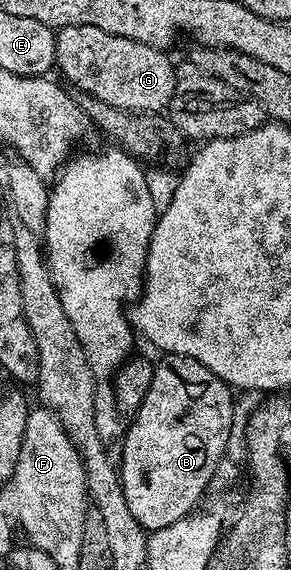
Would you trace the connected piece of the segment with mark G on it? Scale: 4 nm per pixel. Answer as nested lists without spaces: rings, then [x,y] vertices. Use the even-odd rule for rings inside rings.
[[[66,26],[56,32],[55,67],[58,72],[60,68],[61,74],[65,76],[63,79],[73,89],[81,88],[79,91],[83,95],[93,96],[102,102],[110,102],[110,106],[118,106],[118,110],[127,112],[160,114],[167,109],[170,98],[174,94],[176,81],[176,64],[168,55],[167,51],[154,46],[146,46],[142,42],[122,38],[118,34],[98,30],[98,26]]]

